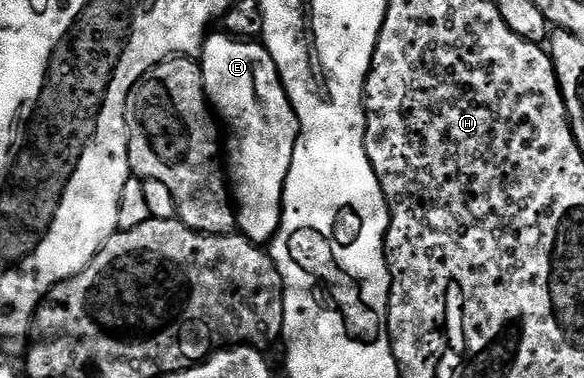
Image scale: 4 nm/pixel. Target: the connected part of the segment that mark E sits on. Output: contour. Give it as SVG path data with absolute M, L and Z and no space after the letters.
M223 31L218 32L212 32L203 42L203 82L208 101L217 110L222 124L226 128L227 125L231 128L231 138L228 141L226 138L225 141L225 169L229 174L229 188L233 194L238 232L263 247L274 237L281 223L281 215L285 208L287 176L299 138L299 120L267 46L251 39L240 39Z

